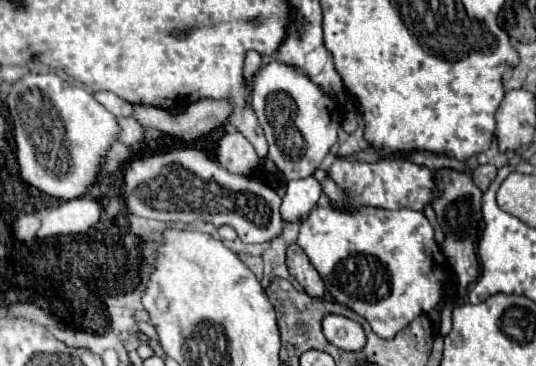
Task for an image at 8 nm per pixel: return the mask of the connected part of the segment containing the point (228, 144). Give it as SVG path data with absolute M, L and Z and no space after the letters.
M231 132L221 136L217 144L217 160L231 174L251 174L259 156L241 132Z

